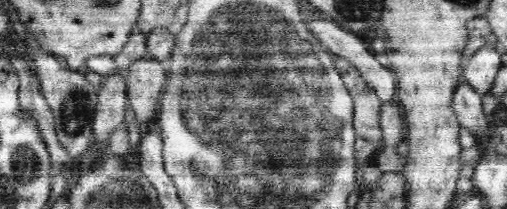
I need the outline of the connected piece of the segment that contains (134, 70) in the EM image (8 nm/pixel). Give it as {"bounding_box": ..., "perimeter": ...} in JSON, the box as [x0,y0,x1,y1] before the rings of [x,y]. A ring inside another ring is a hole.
{"bounding_box":[125,57,171,121],"perimeter":[[[146,57],[136,60],[125,72],[127,96],[138,121],[148,121],[158,116],[159,99],[164,92],[171,58],[162,62]]]}

